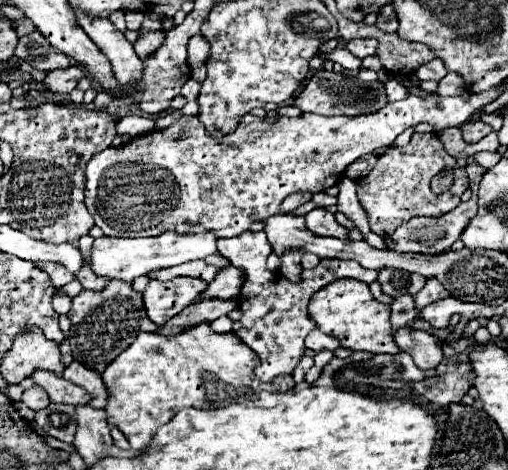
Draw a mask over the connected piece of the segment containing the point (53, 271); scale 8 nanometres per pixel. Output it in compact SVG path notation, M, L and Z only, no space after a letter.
M40 261L36 265L50 277L50 281L52 281L52 285L56 289L60 289L62 285L74 281L74 275L68 273L68 269L64 265L58 265L58 263L40 263Z

